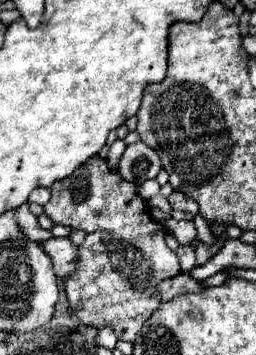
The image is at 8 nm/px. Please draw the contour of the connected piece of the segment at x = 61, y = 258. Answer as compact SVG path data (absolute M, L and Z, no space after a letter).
M51 238L45 244L45 252L49 252L55 274L59 278L67 278L77 270L79 264L79 246L75 246L69 238Z

